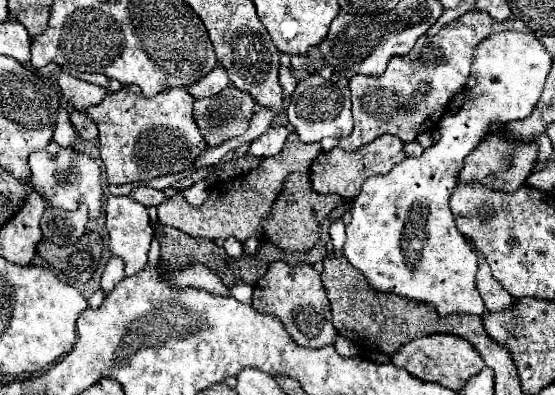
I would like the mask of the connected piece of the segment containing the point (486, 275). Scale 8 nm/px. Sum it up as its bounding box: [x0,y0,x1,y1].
[474,248,512,312]

